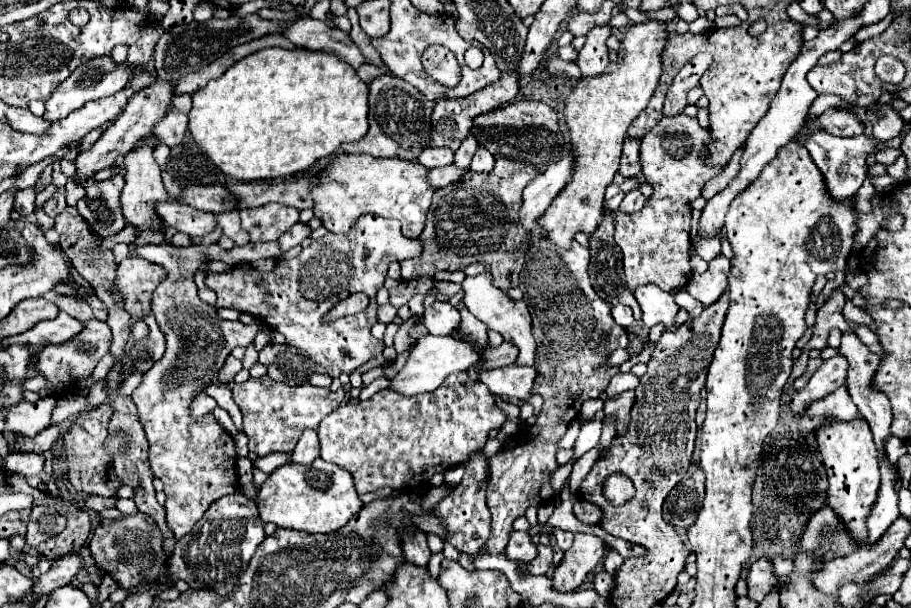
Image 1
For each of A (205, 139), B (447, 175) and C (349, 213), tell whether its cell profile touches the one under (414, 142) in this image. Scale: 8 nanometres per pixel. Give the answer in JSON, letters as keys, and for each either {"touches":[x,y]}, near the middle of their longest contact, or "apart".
{"A":{"touches":[367,121]},"B":"apart","C":{"touches":[377,157]}}

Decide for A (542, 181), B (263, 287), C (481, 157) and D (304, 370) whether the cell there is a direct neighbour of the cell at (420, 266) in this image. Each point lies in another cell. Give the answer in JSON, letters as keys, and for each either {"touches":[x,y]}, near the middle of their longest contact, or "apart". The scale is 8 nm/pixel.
{"A":{"touches":[522,204]},"B":{"touches":[417,255]},"C":{"touches":[483,171]},"D":"apart"}

